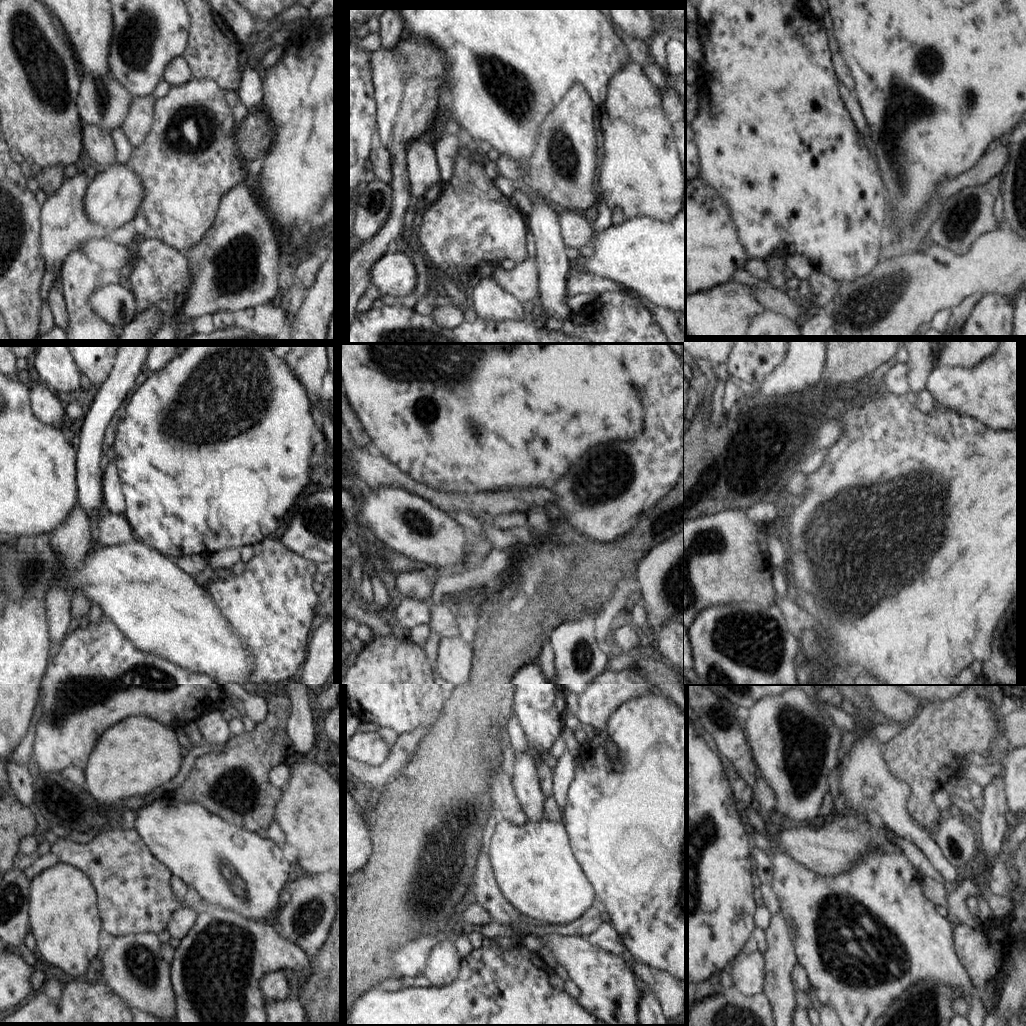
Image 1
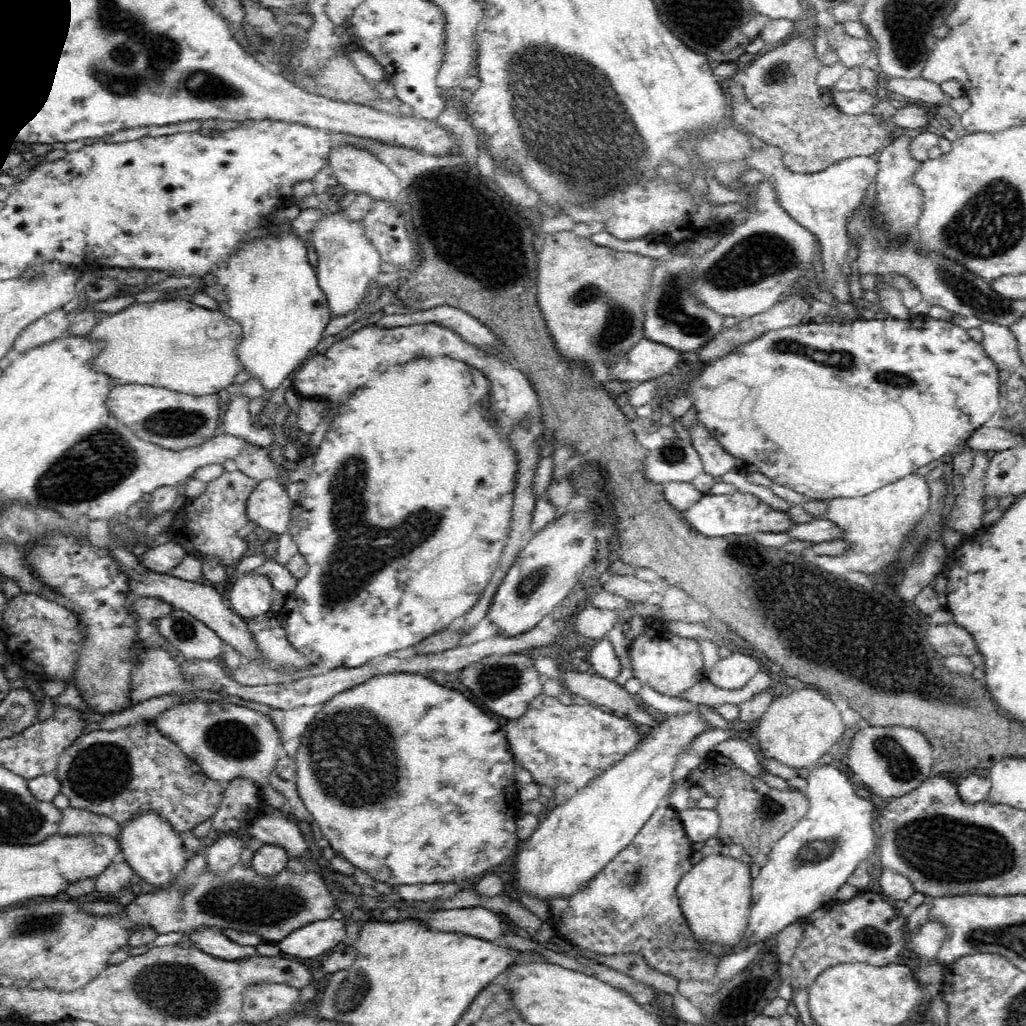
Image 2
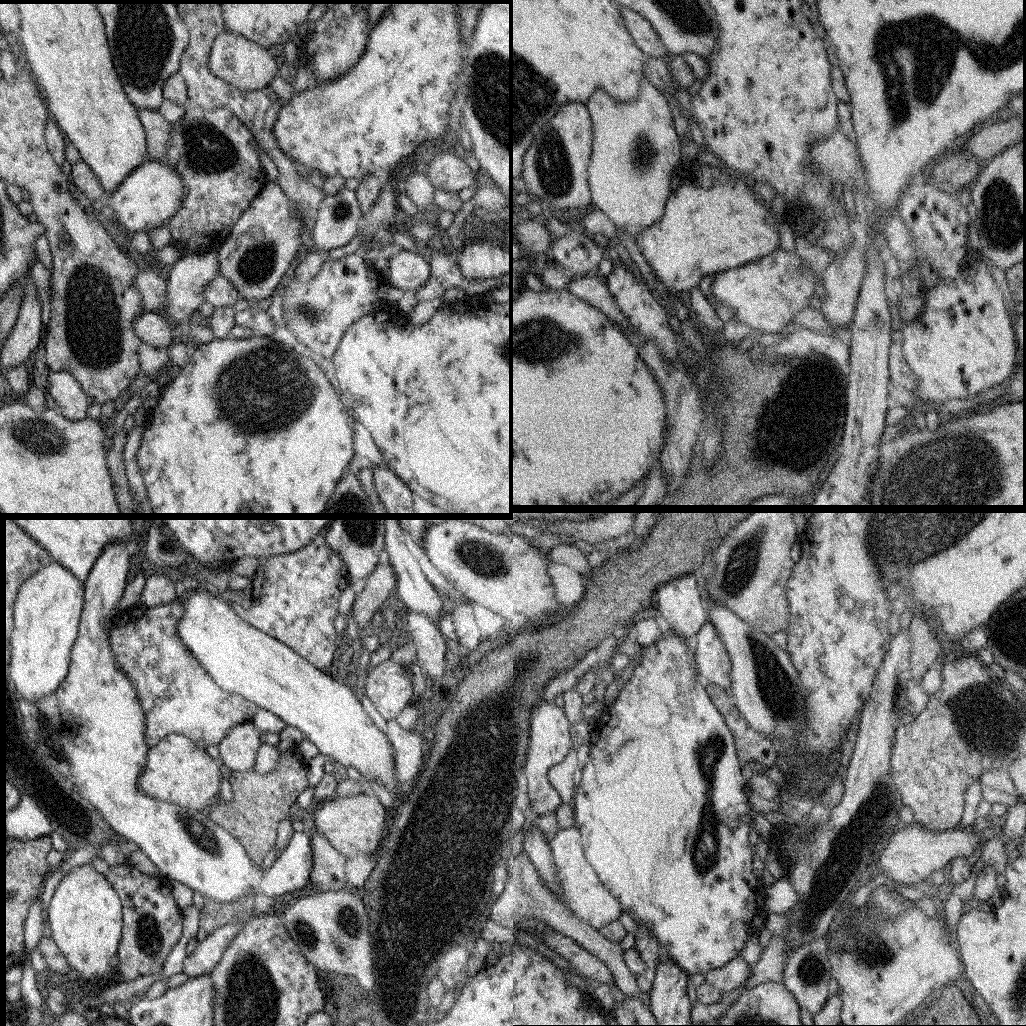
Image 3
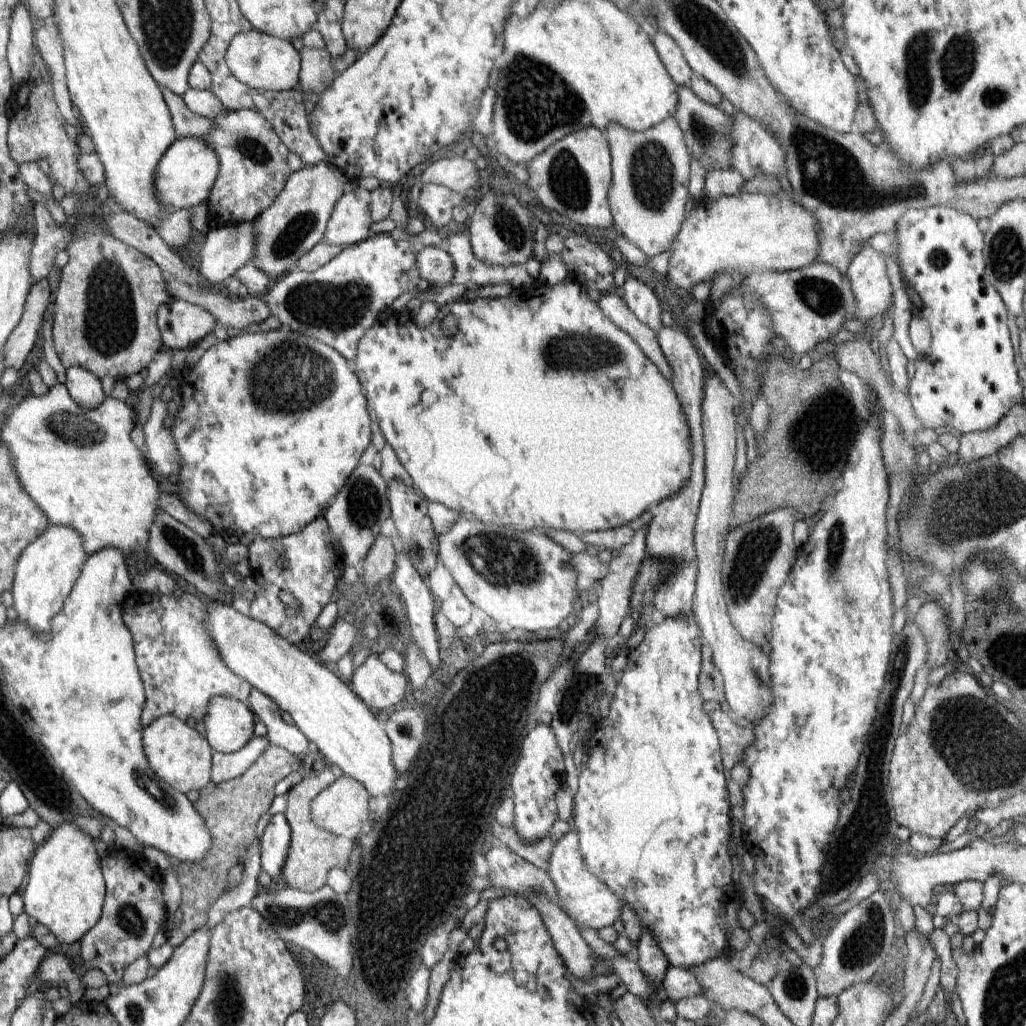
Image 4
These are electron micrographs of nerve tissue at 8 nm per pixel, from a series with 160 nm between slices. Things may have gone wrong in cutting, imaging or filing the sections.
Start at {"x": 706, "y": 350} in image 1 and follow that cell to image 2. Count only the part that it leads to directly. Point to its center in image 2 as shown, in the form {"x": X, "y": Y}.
{"x": 349, "y": 263}

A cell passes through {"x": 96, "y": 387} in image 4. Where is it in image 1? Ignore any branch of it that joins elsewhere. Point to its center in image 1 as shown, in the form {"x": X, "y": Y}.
{"x": 56, "y": 366}

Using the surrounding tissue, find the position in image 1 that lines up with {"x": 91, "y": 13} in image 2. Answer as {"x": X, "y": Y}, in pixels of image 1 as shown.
{"x": 966, "y": 30}

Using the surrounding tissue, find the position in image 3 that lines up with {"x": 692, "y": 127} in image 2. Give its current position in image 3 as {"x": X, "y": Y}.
{"x": 920, "y": 634}

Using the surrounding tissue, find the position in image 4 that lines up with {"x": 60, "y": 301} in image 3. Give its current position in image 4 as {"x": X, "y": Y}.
{"x": 72, "y": 284}

